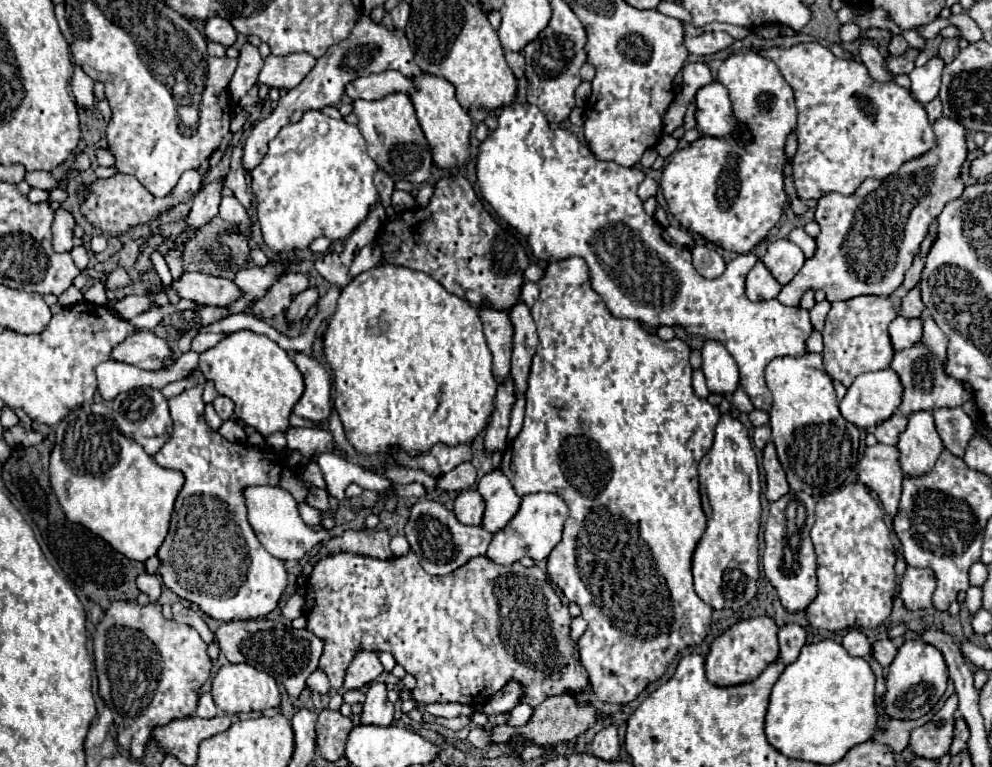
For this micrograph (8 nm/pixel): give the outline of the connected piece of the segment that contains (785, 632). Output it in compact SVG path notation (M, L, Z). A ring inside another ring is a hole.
M786 624L778 632L780 642L780 658L784 664L792 664L798 658L798 652L806 644L806 630L798 624Z

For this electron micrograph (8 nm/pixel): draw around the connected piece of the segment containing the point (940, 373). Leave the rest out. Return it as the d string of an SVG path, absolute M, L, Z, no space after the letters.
M918 342L912 348L896 352L890 368L900 376L902 384L904 384L904 398L898 408L900 414L904 414L904 416L910 416L912 412L918 412L918 410L956 408L956 406L962 406L964 402L968 402L968 398L972 398L972 392L968 392L958 380L946 376L942 362L926 348L924 342Z

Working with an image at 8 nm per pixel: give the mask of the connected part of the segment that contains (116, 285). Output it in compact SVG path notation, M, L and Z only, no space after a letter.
M118 266L114 272L110 272L110 276L106 280L106 288L110 288L110 290L120 290L130 284L132 284L132 278L128 274L128 268L124 268L124 266Z

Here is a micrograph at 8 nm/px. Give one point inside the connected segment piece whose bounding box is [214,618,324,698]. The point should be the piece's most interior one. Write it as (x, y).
(295, 657)

